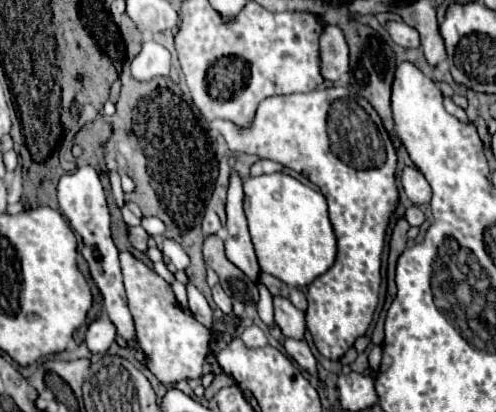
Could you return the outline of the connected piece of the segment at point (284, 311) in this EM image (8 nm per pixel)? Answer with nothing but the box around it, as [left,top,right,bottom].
[273,297,305,339]

